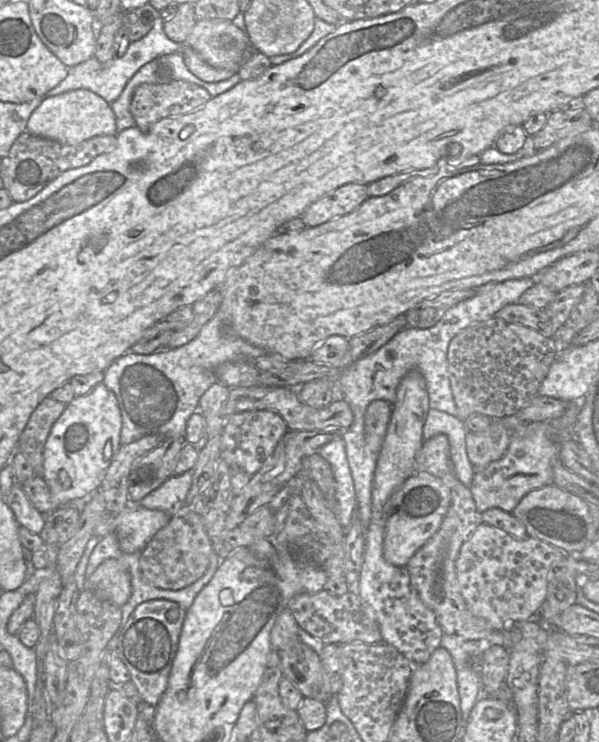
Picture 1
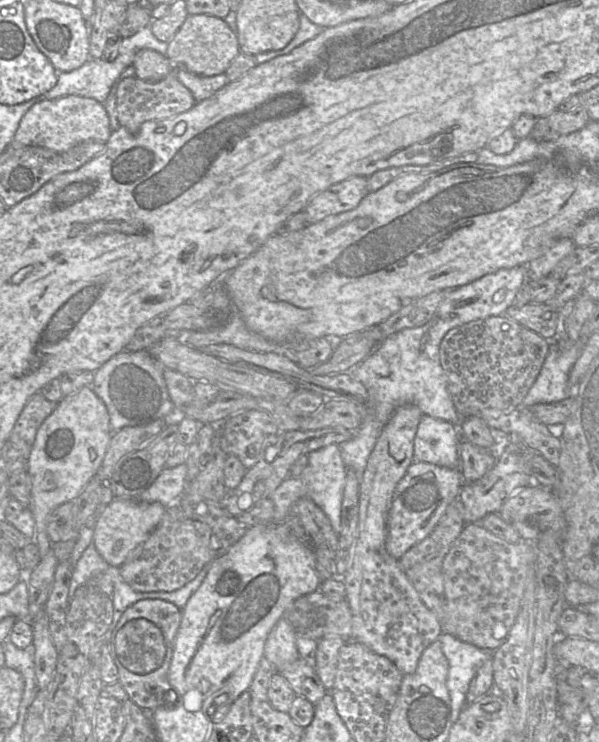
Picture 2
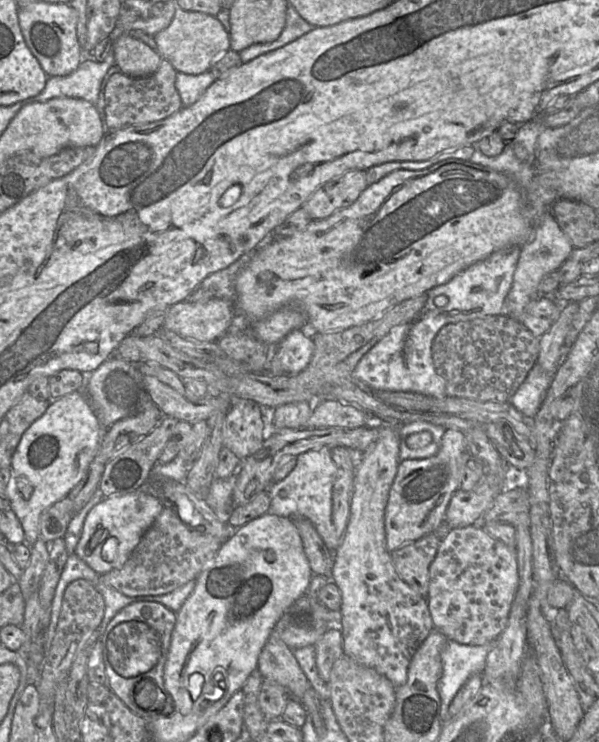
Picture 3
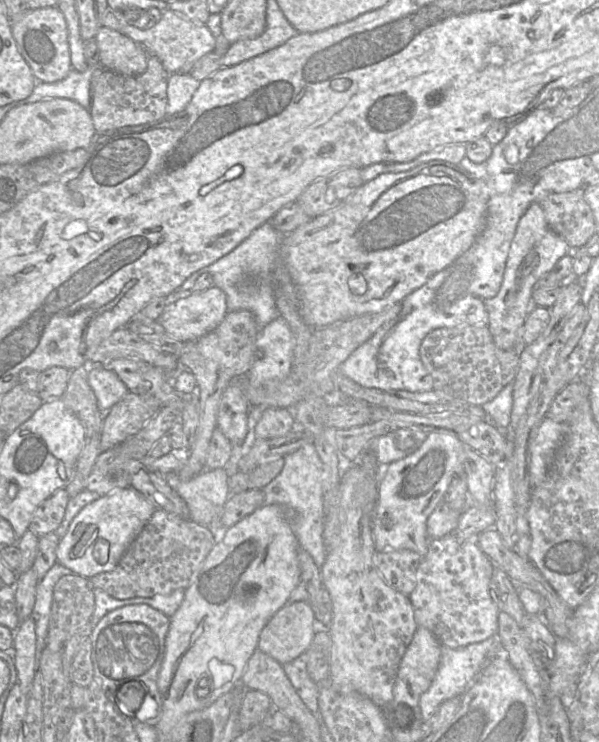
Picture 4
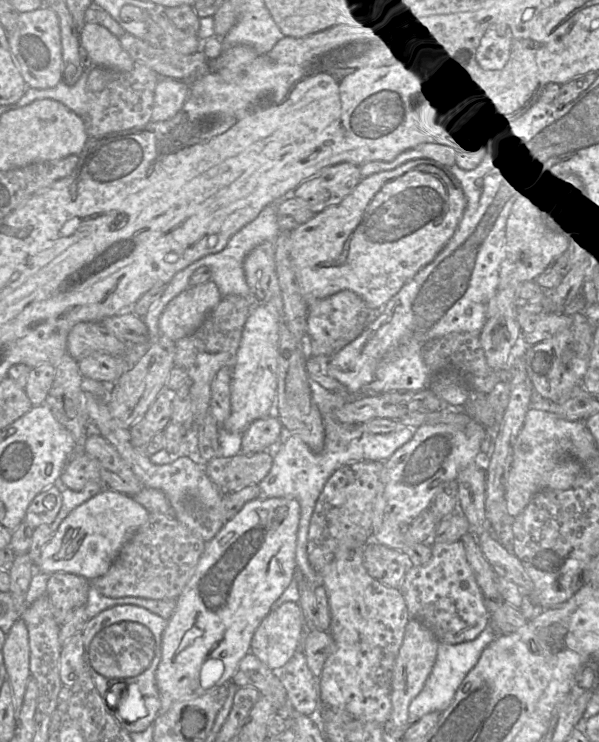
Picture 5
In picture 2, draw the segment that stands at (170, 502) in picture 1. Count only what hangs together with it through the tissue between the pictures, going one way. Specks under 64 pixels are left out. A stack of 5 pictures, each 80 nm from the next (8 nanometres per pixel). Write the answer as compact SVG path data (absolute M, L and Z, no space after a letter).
M185 464L174 468L165 468L152 485L139 497L143 502L160 503L165 508L175 506L184 493L188 469Z

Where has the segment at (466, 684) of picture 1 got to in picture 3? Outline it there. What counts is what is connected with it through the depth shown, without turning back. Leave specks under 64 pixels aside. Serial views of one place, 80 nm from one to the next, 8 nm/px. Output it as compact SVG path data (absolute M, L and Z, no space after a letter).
M446 640L442 650L443 672L437 685L445 723L450 703L471 677L482 673L491 648L492 644L466 645Z

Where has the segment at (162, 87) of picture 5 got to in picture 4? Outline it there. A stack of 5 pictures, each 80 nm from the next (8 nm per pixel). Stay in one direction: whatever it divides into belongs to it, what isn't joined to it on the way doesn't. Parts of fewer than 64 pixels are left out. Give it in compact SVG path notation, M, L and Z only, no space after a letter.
M169 74L166 116L183 111L199 88L200 82L189 74Z

